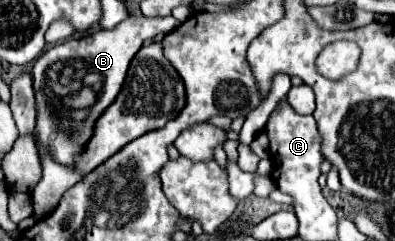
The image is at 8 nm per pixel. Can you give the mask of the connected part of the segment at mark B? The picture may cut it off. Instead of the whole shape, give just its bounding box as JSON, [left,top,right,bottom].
[32,16,178,164]

